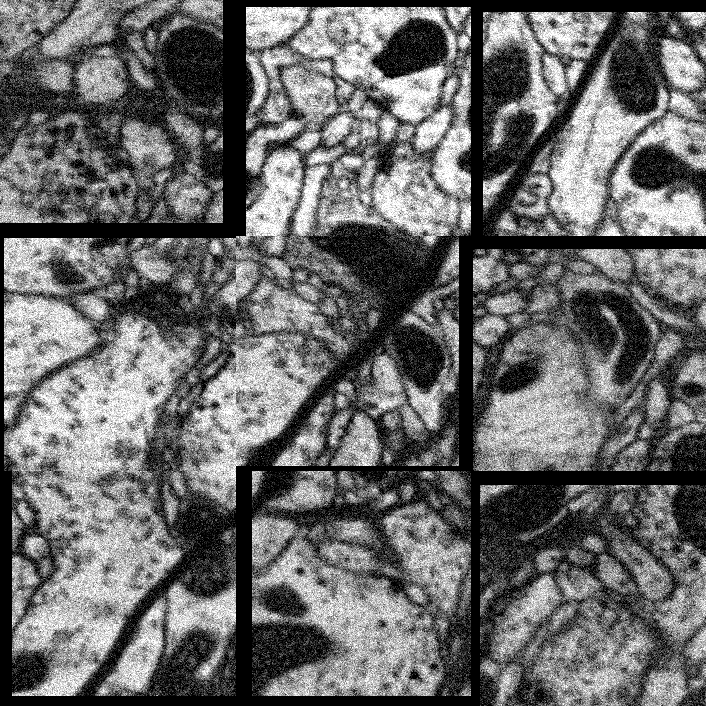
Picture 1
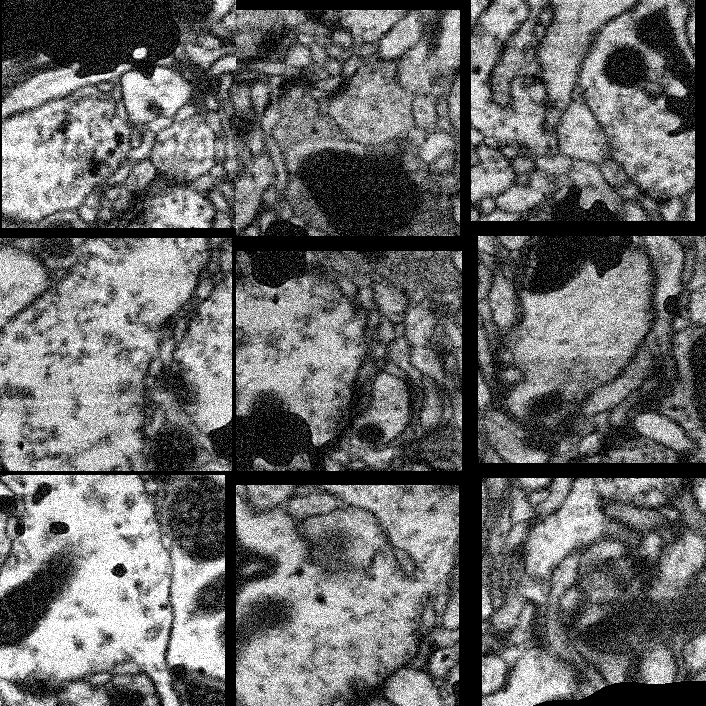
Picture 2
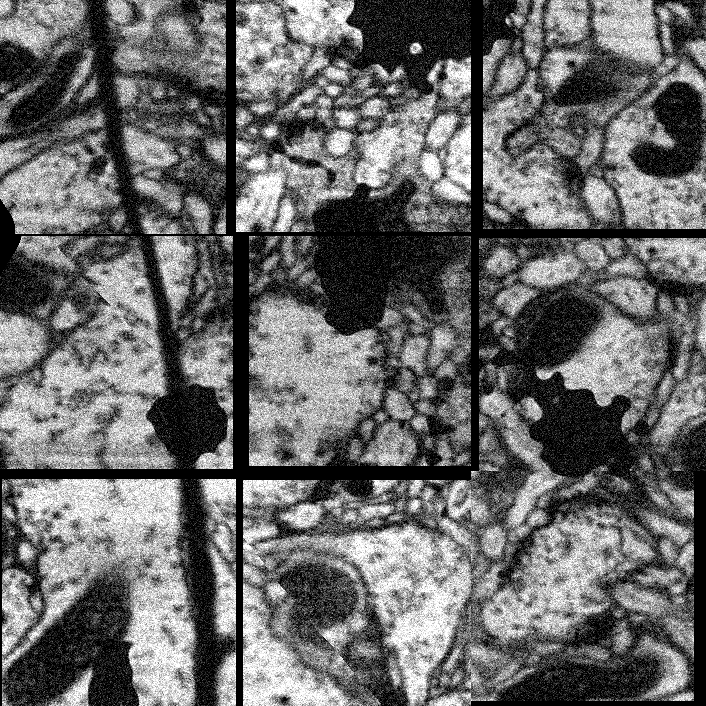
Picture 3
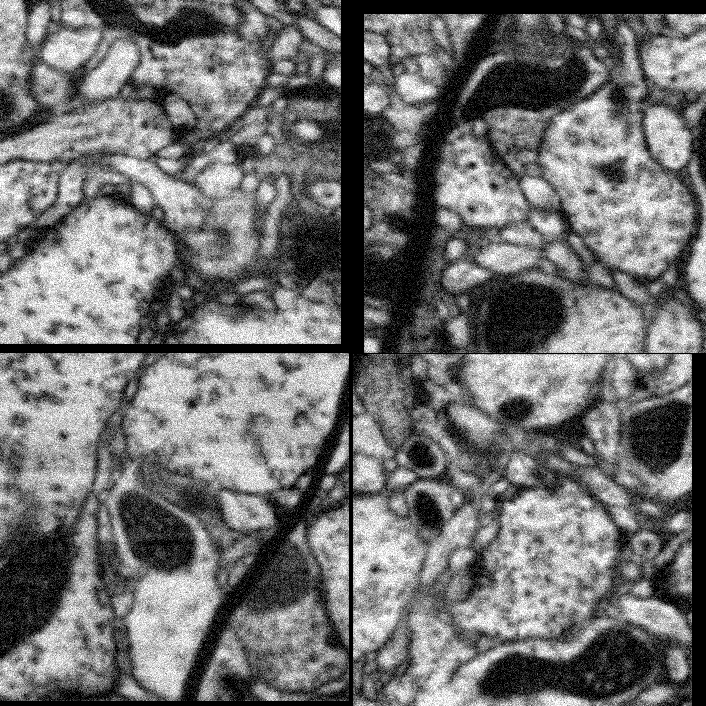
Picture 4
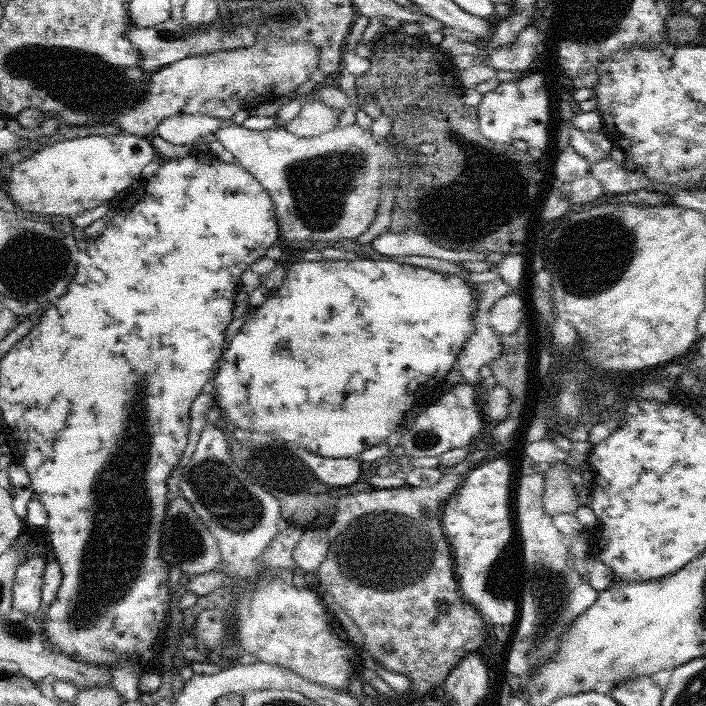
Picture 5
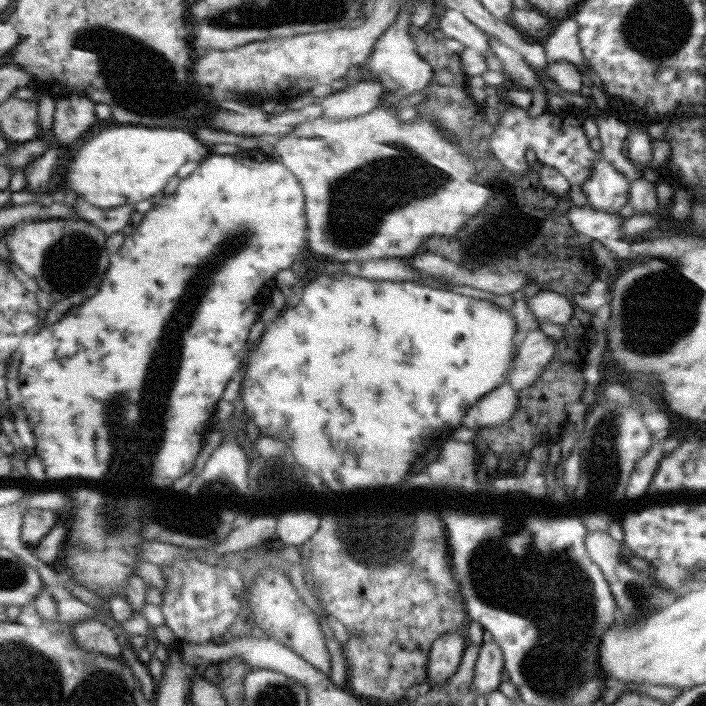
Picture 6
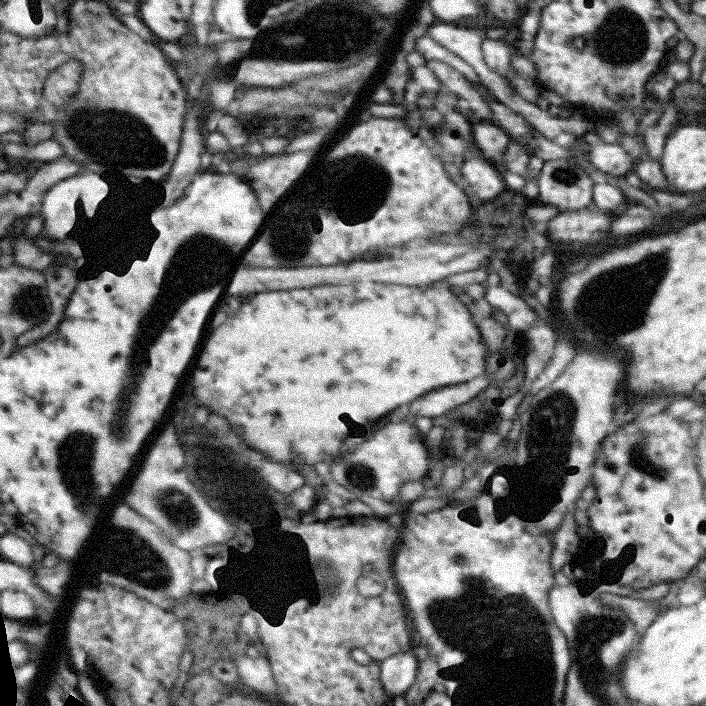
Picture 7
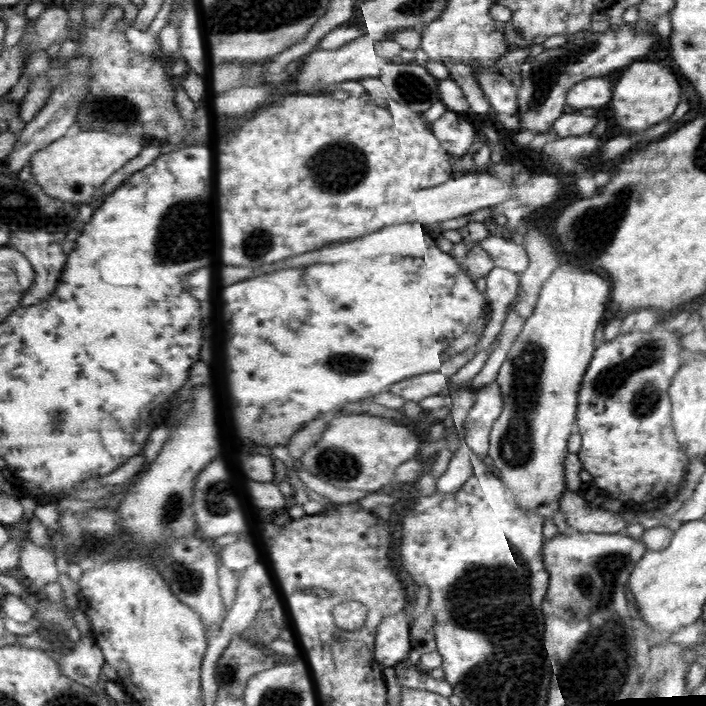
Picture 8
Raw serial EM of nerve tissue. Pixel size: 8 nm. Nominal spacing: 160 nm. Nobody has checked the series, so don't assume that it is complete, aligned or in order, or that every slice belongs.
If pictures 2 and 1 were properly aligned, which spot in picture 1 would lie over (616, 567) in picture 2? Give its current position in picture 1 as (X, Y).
(595, 655)

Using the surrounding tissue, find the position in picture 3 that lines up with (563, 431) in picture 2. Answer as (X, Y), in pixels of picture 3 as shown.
(520, 504)

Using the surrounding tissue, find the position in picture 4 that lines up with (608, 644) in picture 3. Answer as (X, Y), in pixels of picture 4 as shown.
(565, 639)

